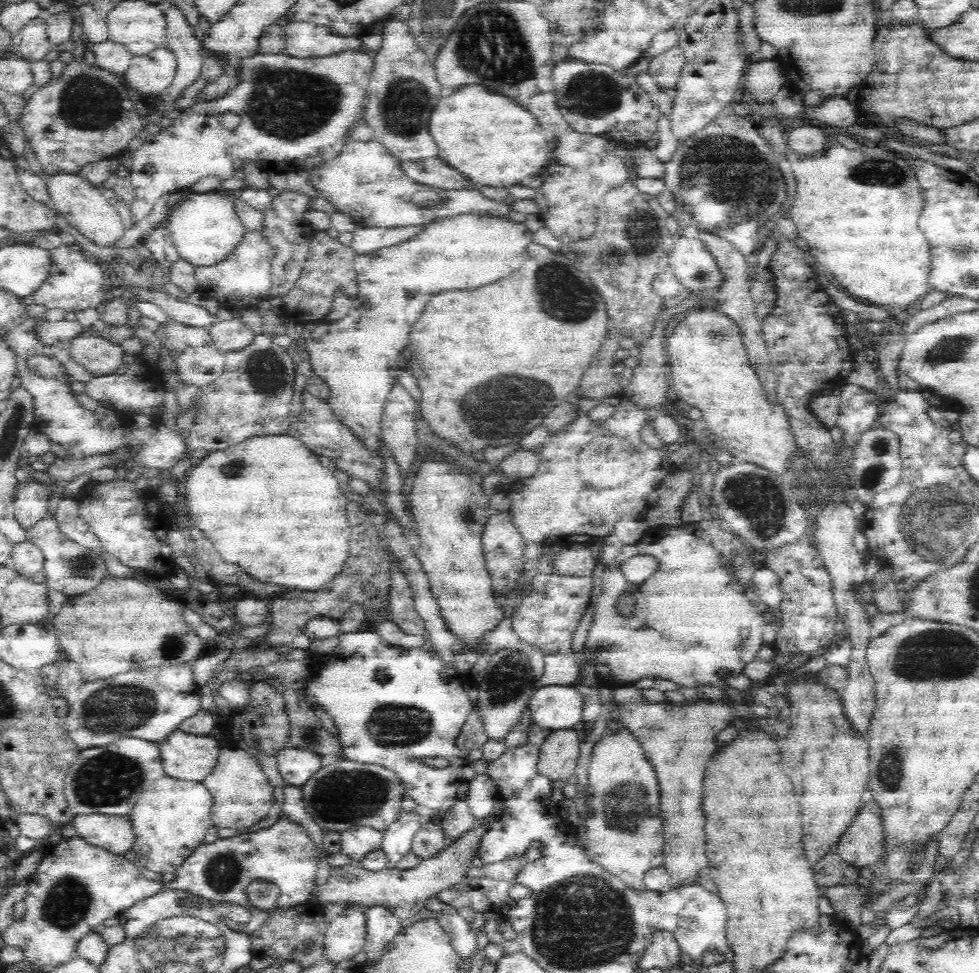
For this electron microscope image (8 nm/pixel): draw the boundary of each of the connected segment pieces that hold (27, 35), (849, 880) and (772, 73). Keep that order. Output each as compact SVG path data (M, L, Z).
M45 16L30 19L16 38L16 53L20 59L28 62L44 61L46 54L52 49L47 39Z
M834 848L819 858L819 861L814 861L813 865L811 868L815 871L816 883L823 897L826 897L826 888L836 884L856 884L860 875L858 869L842 859Z
M777 59L751 62L742 80L742 89L754 96L756 104L770 104L783 85L787 85L783 66Z

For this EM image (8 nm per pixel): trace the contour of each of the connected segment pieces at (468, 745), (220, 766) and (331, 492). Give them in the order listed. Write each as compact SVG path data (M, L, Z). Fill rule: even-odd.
M475 699L472 702L472 714L466 718L465 726L461 731L461 736L457 739L457 746L466 749L468 754L467 765L474 765L483 759L483 747L488 737L484 734L482 723L475 709Z
M222 745L215 770L204 780L203 785L214 798L212 822L216 828L248 830L264 820L274 804L273 787L267 782L258 760L231 745Z
M287 434L253 436L244 439L244 442L240 442L236 446L224 450L209 451L206 458L200 460L200 464L190 468L184 486L180 487L184 489L184 499L188 512L186 523L191 528L200 530L200 533L216 546L216 550L220 552L220 556L228 564L240 566L240 569L244 570L248 576L252 576L254 580L286 586L288 589L313 591L322 588L324 584L328 584L343 569L344 561L348 558L348 538L350 538L352 530L348 524L346 512L344 512L344 506L347 506L349 500L340 490L340 484L336 481L333 470L322 466L319 455L312 452L308 445L300 441L299 438Z

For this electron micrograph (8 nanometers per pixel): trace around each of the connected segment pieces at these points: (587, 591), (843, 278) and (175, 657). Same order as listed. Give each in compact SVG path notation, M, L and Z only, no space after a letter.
M538 573L531 580L531 590L526 596L521 596L523 587L516 591L514 608L510 615L511 625L514 632L522 639L522 641L540 647L544 656L548 653L568 654L572 648L572 634L580 622L580 618L584 616L586 608L590 606L590 595L592 594L592 584L594 578L591 575L558 575L558 573Z
M826 134L827 144L824 150L819 153L812 153L809 155L798 154L792 150L786 150L786 158L790 163L797 189L795 192L795 201L791 206L790 216L796 225L798 234L802 240L808 242L811 256L814 257L816 264L826 273L828 277L833 277L834 281L841 285L846 293L854 296L856 300L866 300L868 304L876 304L876 306L900 306L900 308L912 308L912 304L916 305L922 297L930 294L932 289L928 287L928 270L930 270L930 248L928 248L928 241L922 232L916 226L916 218L920 216L920 204L924 204L924 198L920 200L921 188L917 184L917 175L914 174L916 170L907 160L896 155L894 152L888 150L882 145L869 144L864 142L862 147L848 148L838 139L830 137Z
M108 578L90 592L80 596L70 596L62 606L62 610L56 614L54 622L50 623L56 630L55 635L60 642L59 648L62 648L66 658L78 664L84 680L94 682L130 670L193 664L204 656L207 647L192 627L183 620L181 608L182 604L178 601L169 599L163 592L145 582L142 584L132 578Z

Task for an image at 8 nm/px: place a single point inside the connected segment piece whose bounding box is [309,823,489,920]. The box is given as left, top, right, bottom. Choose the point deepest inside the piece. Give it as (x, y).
(404, 891)

